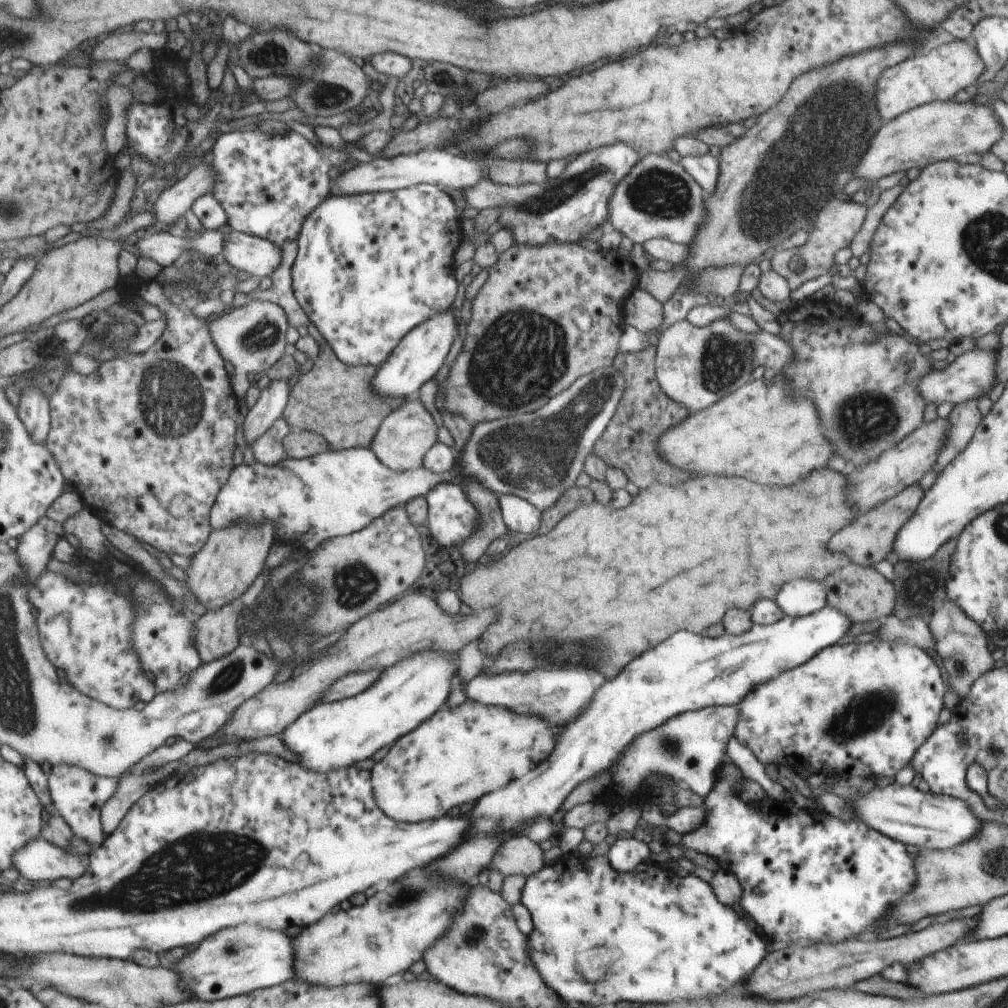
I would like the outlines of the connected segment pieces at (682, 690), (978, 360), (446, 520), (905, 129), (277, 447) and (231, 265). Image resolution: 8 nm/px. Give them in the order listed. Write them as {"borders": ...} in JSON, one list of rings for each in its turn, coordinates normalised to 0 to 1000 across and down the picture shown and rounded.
{"borders":[[[[818,600],[807,609],[787,613],[779,610],[769,619],[746,620],[741,627],[731,631],[718,627],[712,632],[700,632],[683,625],[664,631],[664,635],[652,639],[648,647],[632,651],[612,675],[604,675],[592,685],[592,688],[588,687],[579,701],[580,706],[555,726],[553,738],[549,740],[549,746],[545,746],[545,754],[539,754],[529,766],[509,774],[509,778],[487,786],[485,790],[477,790],[467,804],[477,810],[469,833],[465,833],[461,841],[453,841],[449,849],[434,853],[432,863],[438,863],[438,867],[445,865],[463,875],[469,871],[471,875],[471,867],[485,855],[487,845],[495,839],[493,825],[499,825],[499,821],[505,825],[505,821],[517,813],[549,808],[557,800],[557,792],[561,792],[574,776],[600,766],[616,748],[614,742],[618,742],[628,730],[652,722],[668,708],[680,704],[735,696],[743,685],[749,685],[753,679],[767,675],[775,667],[797,659],[815,643],[836,633],[842,620],[838,609]]],[[[956,343],[955,347],[941,356],[941,361],[936,367],[924,367],[910,379],[912,393],[922,401],[943,399],[943,401],[957,401],[979,393],[987,380],[987,355],[990,347],[969,347]]],[[[434,480],[421,492],[424,503],[424,524],[428,534],[449,544],[459,540],[473,520],[473,504],[463,496],[456,481]]],[[[945,98],[939,99],[939,101],[922,101],[922,103],[905,107],[904,110],[897,111],[889,115],[888,118],[875,122],[870,127],[870,131],[866,133],[866,138],[862,139],[856,155],[850,161],[849,167],[846,167],[846,177],[867,181],[872,177],[882,175],[882,173],[898,172],[902,167],[914,168],[916,165],[921,165],[931,160],[951,158],[959,155],[959,153],[967,153],[968,151],[976,152],[996,134],[995,125],[993,125],[991,117],[979,103],[967,103],[963,99],[951,103]]],[[[282,414],[277,415],[277,417],[263,429],[263,432],[251,438],[253,457],[268,462],[279,456],[283,456],[285,452],[282,448],[280,437],[285,435],[290,428],[291,424],[287,419],[284,419]]],[[[228,224],[223,242],[219,261],[228,268],[236,267],[241,274],[269,276],[279,262],[279,244],[269,238],[235,230]]]]}

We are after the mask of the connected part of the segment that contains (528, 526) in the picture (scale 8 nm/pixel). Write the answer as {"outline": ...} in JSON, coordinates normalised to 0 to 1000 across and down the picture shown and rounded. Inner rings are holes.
{"outline":[[[494,491],[493,500],[499,520],[507,528],[531,529],[536,519],[537,509],[532,502],[511,491]]]}

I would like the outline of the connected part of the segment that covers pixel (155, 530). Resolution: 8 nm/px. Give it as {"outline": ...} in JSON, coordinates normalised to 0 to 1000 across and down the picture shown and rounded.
{"outline":[[[152,277],[151,279],[142,279],[136,292],[144,300],[155,304],[167,316],[167,322],[160,334],[148,346],[143,350],[123,350],[120,354],[112,354],[104,358],[104,361],[100,361],[100,365],[88,373],[80,373],[78,369],[68,367],[68,371],[63,374],[61,383],[50,397],[52,423],[48,431],[47,444],[53,449],[55,458],[60,460],[61,468],[63,468],[64,474],[68,476],[71,484],[79,489],[84,502],[91,505],[101,517],[130,530],[136,537],[144,538],[144,540],[164,548],[168,553],[178,550],[189,554],[205,540],[205,536],[212,526],[209,522],[211,500],[213,500],[220,483],[225,480],[225,476],[230,471],[229,468],[233,465],[237,401],[235,401],[236,395],[229,383],[228,373],[223,367],[221,353],[219,353],[217,345],[213,343],[213,337],[209,333],[205,317],[180,306],[176,299],[165,295],[159,288],[162,288],[160,282],[157,281],[157,278]]]}

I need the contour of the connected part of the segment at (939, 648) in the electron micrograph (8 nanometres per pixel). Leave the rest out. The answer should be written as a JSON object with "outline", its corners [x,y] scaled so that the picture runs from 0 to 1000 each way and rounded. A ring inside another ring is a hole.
{"outline":[[[938,595],[931,600],[919,618],[928,633],[928,643],[924,647],[930,653],[934,667],[941,673],[941,681],[938,683],[941,683],[953,693],[958,691],[965,675],[983,665],[985,661],[986,655],[975,631],[977,627],[971,623],[971,619],[961,615],[943,595]]]}

